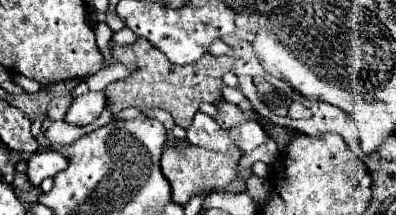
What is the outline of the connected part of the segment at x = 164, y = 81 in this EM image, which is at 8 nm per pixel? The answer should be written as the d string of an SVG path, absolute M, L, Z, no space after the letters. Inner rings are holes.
M136 39L132 45L118 45L112 49L114 61L122 63L128 71L132 71L126 79L112 81L106 89L106 103L112 111L112 119L118 121L118 113L136 107L136 109L154 109L160 107L168 113L172 113L174 123L188 129L192 125L192 119L200 107L200 103L218 103L222 99L222 75L226 71L232 71L234 57L220 55L214 57L206 53L196 61L194 65L174 65L168 61L168 57L156 49L150 41Z

